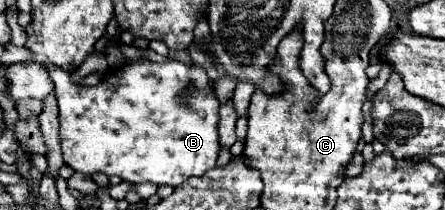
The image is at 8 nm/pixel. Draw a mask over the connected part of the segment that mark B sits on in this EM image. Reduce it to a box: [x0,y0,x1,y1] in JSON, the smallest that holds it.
[47,59,221,185]

